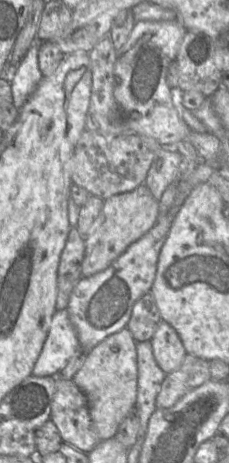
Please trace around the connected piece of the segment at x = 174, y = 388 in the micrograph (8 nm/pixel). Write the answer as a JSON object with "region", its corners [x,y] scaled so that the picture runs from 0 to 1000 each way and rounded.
{"region":[[[817,762],[795,788],[725,808],[681,860],[681,881],[751,879],[830,842],[917,819],[913,780]]]}

